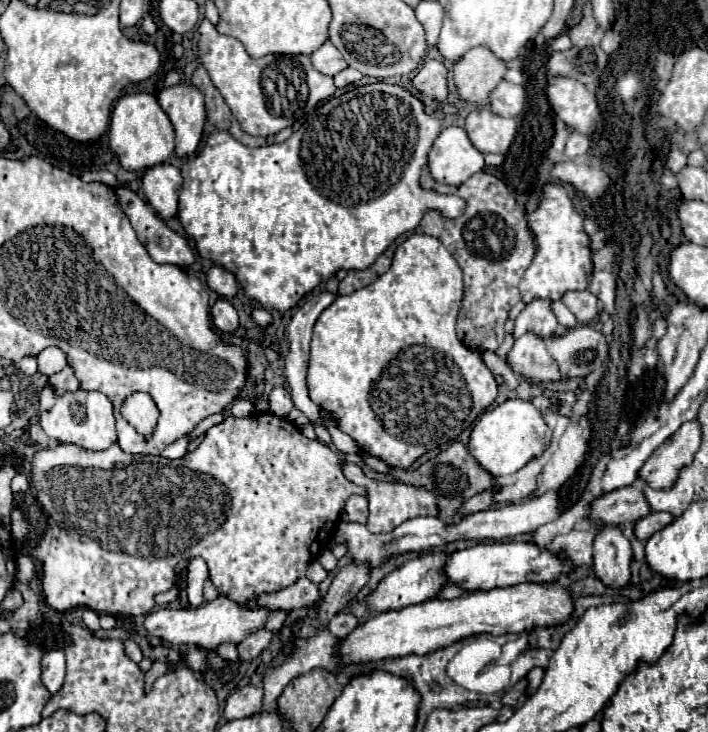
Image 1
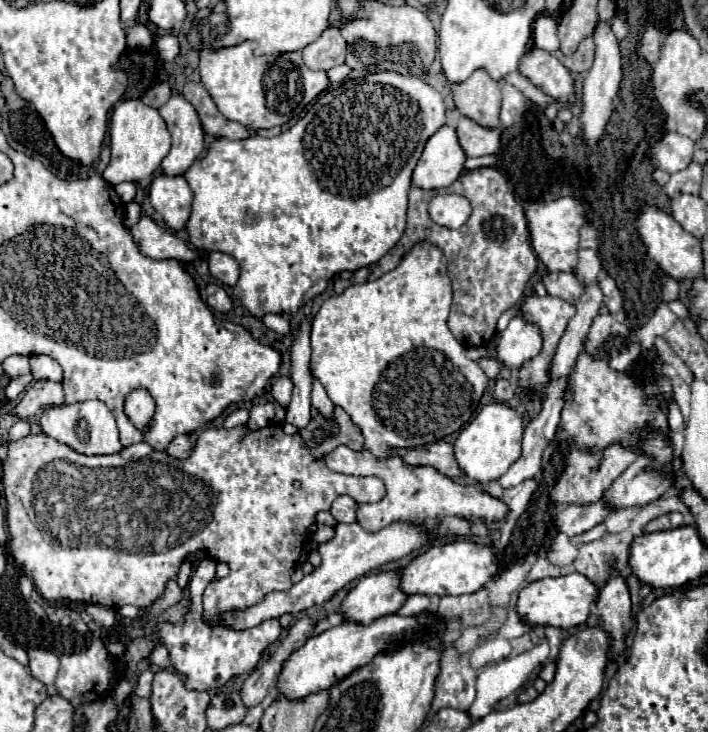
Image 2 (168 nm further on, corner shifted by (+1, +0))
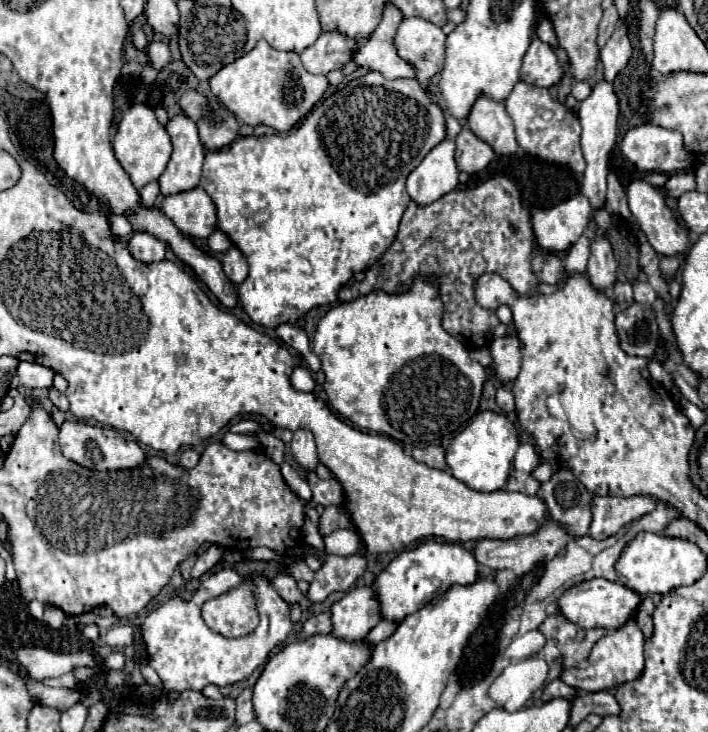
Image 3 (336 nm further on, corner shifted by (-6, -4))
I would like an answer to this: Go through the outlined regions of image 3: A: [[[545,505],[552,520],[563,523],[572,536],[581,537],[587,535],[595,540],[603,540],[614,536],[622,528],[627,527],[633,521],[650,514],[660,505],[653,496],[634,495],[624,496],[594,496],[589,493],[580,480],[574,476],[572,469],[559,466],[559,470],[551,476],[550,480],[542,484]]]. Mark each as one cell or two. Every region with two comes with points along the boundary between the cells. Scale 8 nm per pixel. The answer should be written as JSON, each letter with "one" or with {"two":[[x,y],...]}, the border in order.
{"A":{"two":[[596,497],[591,502],[592,518],[588,527],[589,532]]}}

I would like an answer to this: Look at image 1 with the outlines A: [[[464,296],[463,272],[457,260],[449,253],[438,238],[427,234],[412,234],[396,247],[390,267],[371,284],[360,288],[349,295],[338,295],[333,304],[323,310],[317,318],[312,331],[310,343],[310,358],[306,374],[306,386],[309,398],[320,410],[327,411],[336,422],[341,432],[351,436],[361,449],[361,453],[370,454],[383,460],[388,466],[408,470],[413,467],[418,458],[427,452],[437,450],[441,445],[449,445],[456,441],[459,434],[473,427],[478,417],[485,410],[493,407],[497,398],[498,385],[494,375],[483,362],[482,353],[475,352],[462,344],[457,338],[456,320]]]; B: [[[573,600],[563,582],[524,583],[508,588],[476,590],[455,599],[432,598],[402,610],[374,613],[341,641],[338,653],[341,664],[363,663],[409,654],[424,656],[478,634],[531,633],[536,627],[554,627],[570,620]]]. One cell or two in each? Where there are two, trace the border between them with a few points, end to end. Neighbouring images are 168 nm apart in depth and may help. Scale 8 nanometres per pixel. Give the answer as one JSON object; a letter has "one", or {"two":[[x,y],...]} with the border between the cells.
{"A":"one","B":"one"}

